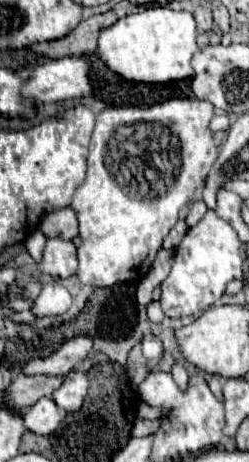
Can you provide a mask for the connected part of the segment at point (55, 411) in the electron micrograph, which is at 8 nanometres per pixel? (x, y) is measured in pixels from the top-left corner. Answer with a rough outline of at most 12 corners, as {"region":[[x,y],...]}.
{"region":[[51,398],[25,412],[25,428],[49,436],[63,420]]}

